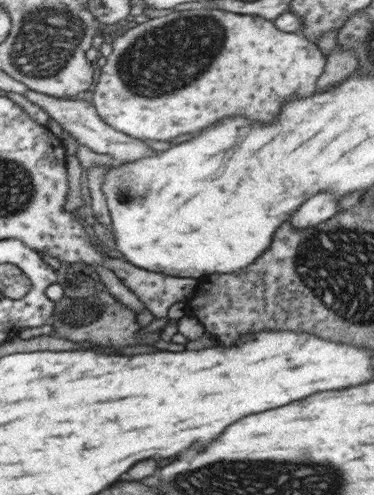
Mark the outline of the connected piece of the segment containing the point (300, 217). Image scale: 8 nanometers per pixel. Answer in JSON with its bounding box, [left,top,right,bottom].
[290,192,339,229]

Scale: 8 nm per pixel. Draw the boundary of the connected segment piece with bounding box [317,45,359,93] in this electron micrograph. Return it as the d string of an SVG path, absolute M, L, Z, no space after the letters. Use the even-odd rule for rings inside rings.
M338 45L327 56L327 63L324 72L320 75L317 82L317 90L322 93L330 86L337 86L344 82L348 76L352 76L354 70L358 70L358 58L354 50L344 50Z

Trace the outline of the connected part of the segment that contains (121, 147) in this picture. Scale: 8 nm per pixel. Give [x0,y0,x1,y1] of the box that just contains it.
[24,90,155,164]

